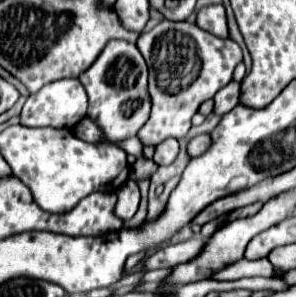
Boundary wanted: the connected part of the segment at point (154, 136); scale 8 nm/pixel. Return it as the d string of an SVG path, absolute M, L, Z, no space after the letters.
M163 19L157 27L139 35L137 47L149 65L149 95L153 101L151 117L137 135L143 141L143 145L159 145L167 137L175 137L175 139L185 137L187 131L191 129L191 117L199 111L199 105L203 101L211 99L221 87L225 87L233 79L235 65L243 61L241 47L235 41L215 37L213 33L203 31L201 27L197 27L189 21L175 23L175 21Z

